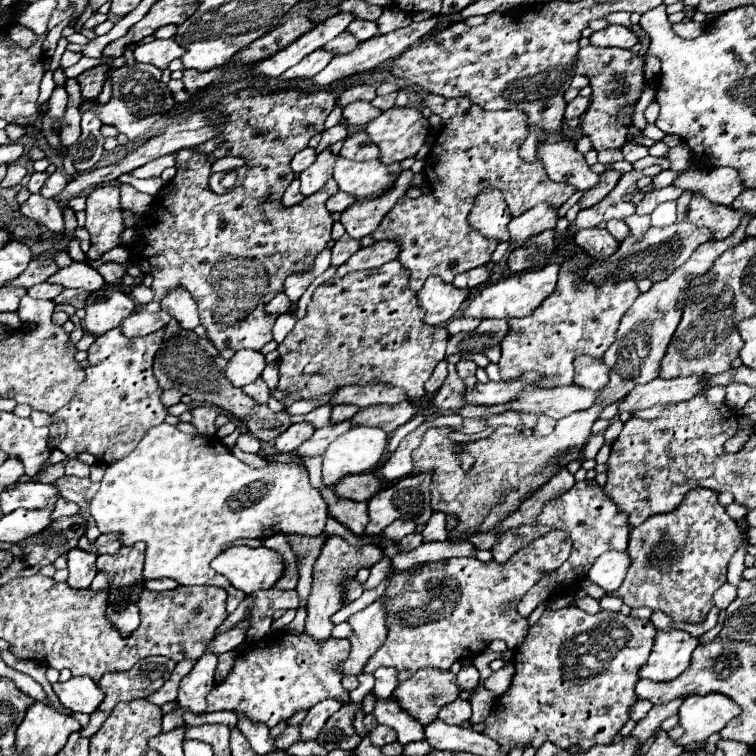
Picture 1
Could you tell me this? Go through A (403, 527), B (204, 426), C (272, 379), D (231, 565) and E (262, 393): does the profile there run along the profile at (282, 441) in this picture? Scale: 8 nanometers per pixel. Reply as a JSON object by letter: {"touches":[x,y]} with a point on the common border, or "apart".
{"A":"apart","B":"apart","C":"apart","D":"apart","E":"apart"}

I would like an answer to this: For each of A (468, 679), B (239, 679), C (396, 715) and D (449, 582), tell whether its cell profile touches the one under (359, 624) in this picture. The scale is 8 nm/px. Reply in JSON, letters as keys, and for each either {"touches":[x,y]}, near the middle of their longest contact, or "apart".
{"A":"apart","B":{"touches":[344,659]},"C":"apart","D":{"touches":[386,625]}}

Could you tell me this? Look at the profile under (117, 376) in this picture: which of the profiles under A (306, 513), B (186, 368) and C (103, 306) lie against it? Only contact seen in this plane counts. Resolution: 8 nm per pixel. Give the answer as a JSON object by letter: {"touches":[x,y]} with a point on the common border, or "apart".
{"A":{"touches":[133,448]},"B":{"touches":[157,351]},"C":{"touches":[108,329]}}

